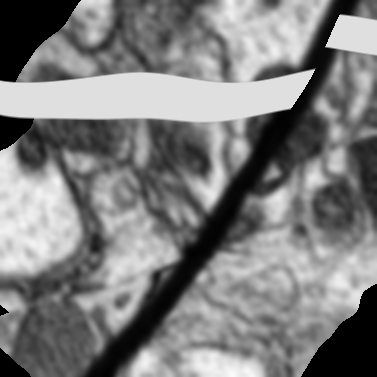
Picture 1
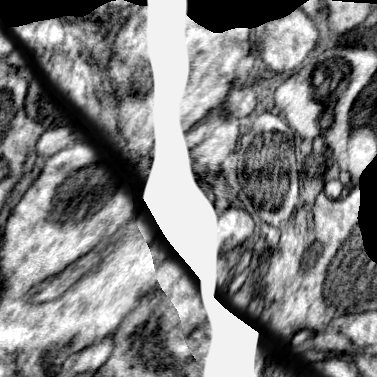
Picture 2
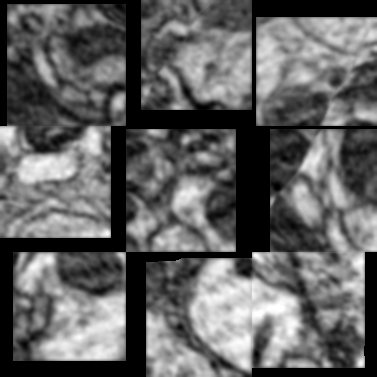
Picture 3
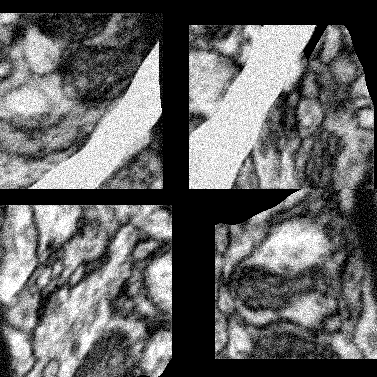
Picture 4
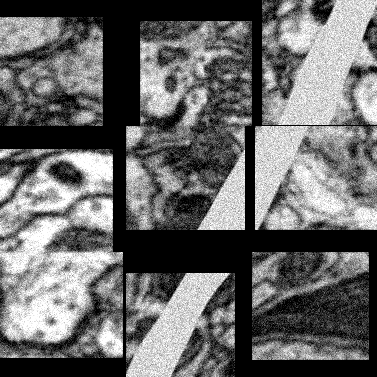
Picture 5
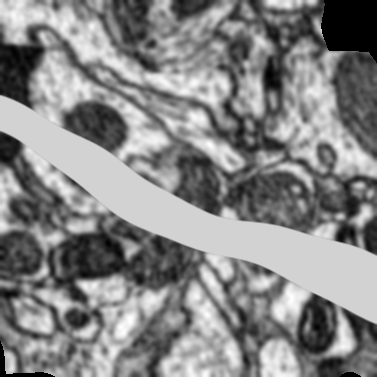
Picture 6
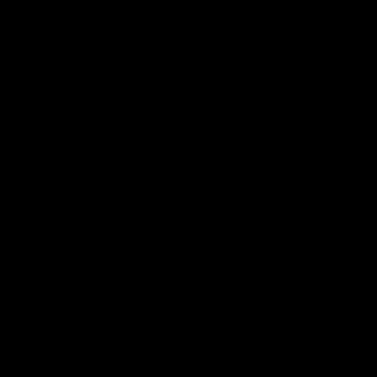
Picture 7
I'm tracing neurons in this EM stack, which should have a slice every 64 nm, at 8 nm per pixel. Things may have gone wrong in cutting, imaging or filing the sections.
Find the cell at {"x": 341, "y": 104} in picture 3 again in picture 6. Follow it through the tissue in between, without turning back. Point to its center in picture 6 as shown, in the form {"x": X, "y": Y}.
{"x": 109, "y": 287}

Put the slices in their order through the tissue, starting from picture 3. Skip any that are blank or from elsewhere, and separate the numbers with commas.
3, 1, 5, 4, 6, 2

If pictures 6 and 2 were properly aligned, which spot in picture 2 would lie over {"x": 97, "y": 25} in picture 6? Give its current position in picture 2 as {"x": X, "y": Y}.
{"x": 109, "y": 319}

